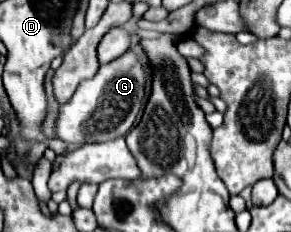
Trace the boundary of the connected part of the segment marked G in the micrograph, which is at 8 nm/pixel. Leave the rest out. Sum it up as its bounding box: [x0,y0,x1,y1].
[57,47,151,145]

